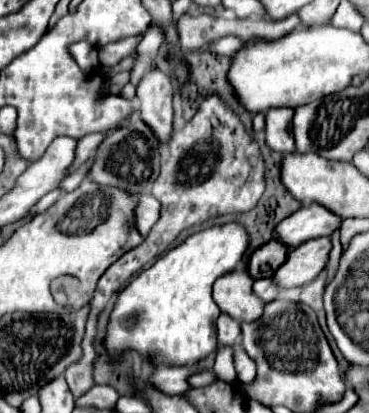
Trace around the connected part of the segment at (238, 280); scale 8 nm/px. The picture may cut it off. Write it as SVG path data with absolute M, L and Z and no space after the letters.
M239 268L233 274L225 274L213 286L215 304L237 322L255 322L263 316L265 302L253 292L253 276Z

